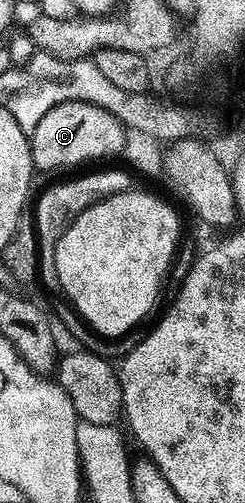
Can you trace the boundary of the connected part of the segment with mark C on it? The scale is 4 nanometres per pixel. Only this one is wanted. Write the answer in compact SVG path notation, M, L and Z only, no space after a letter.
M65 102L57 104L42 116L34 131L29 134L31 140L31 165L36 171L59 170L62 166L79 166L82 162L95 162L98 158L111 158L122 155L125 127L105 108L91 103Z

